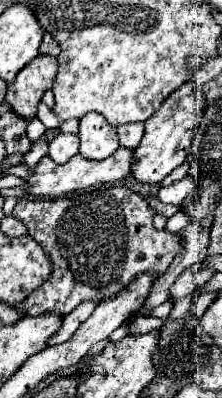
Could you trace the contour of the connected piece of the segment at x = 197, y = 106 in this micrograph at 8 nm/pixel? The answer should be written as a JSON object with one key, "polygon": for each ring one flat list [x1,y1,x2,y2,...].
{"polygon":[[186,81,164,101,164,105,150,119,146,119,144,137,142,137,140,145,134,149,134,157,132,157,132,175,136,181,156,185,172,169,176,169,178,165,184,163,184,159,190,151,192,135,196,131,196,125,198,125,198,119,202,113,202,95,198,95,198,91,194,91,194,87,196,87,196,83]]}

